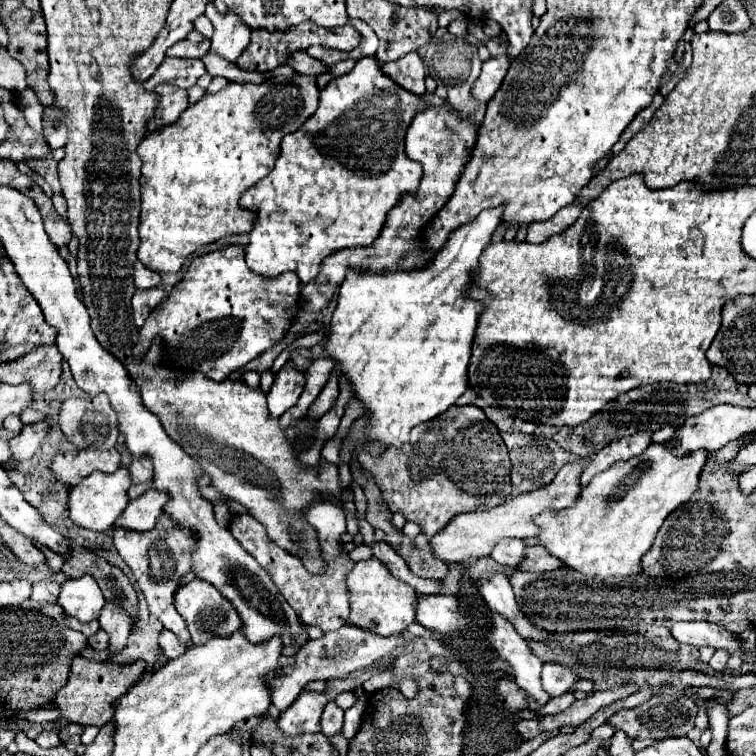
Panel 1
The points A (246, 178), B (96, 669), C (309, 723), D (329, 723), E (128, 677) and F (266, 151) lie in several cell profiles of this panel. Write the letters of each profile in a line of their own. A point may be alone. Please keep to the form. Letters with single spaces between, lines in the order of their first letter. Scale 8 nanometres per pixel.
A F
B E
C
D

